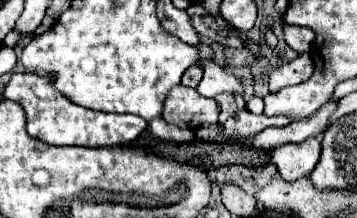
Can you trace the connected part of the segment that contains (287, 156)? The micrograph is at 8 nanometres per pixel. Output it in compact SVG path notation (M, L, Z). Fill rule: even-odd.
M310 137L302 143L286 143L276 147L270 155L270 161L276 165L278 173L286 181L296 181L310 175L320 159L320 141Z

